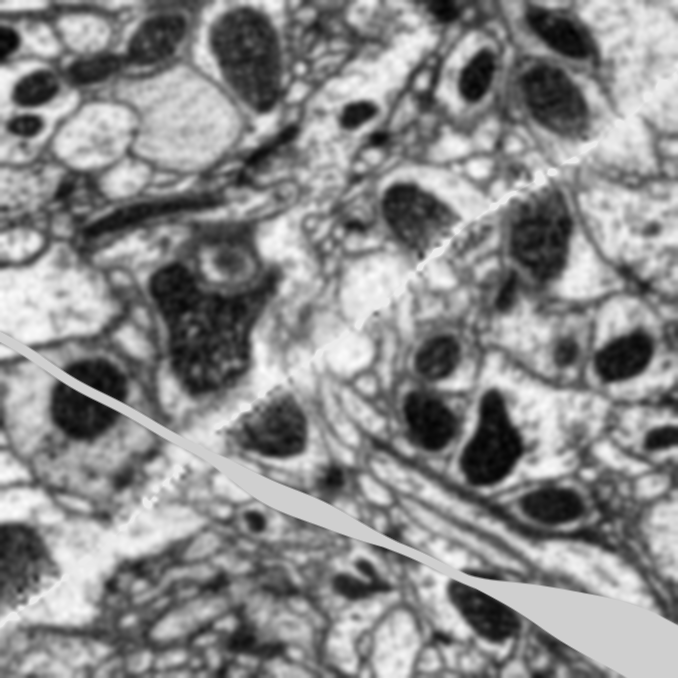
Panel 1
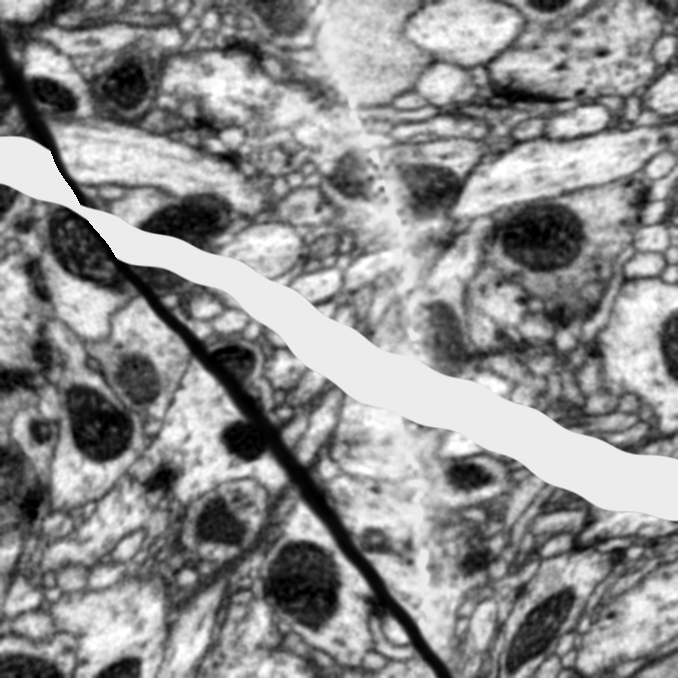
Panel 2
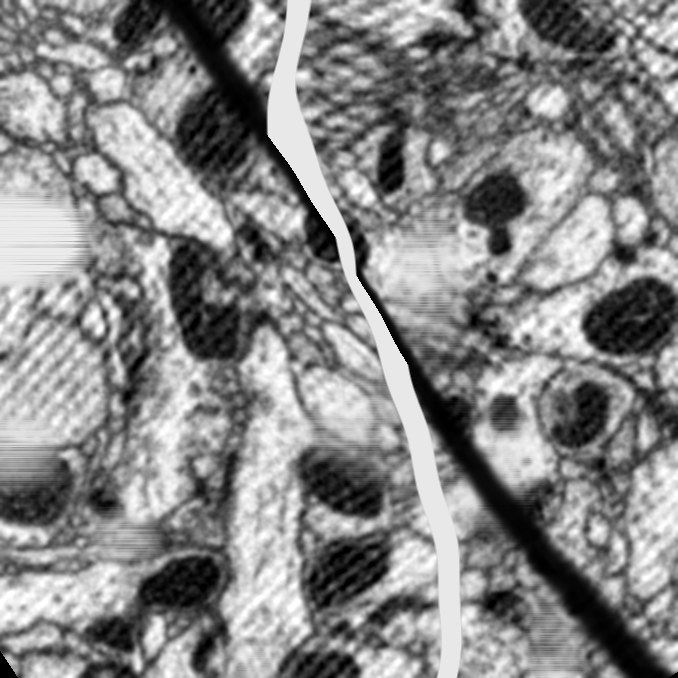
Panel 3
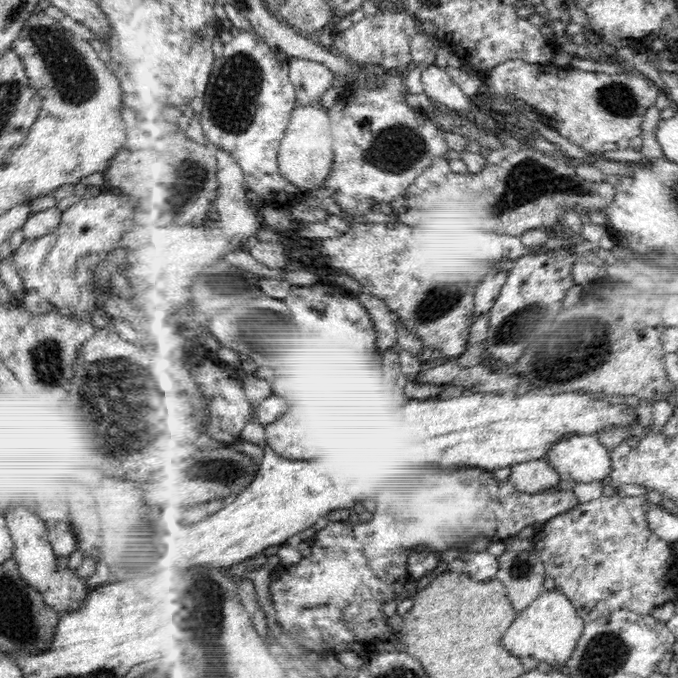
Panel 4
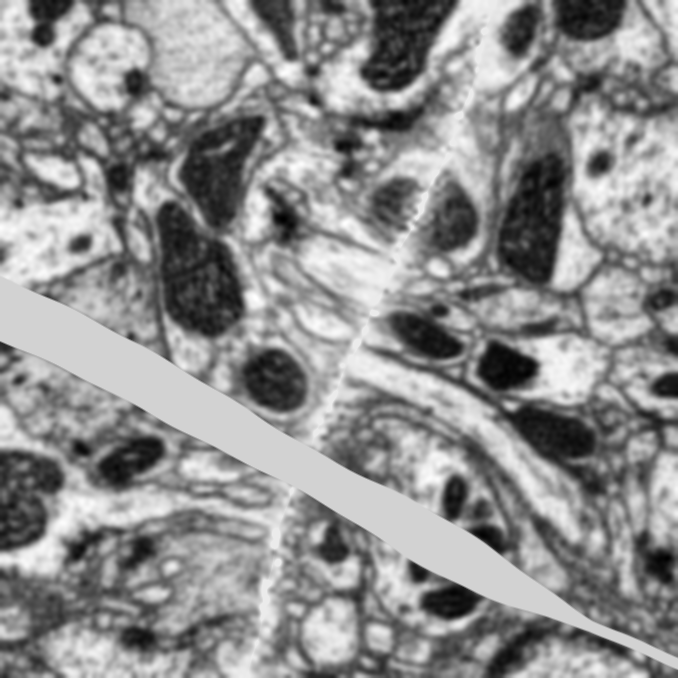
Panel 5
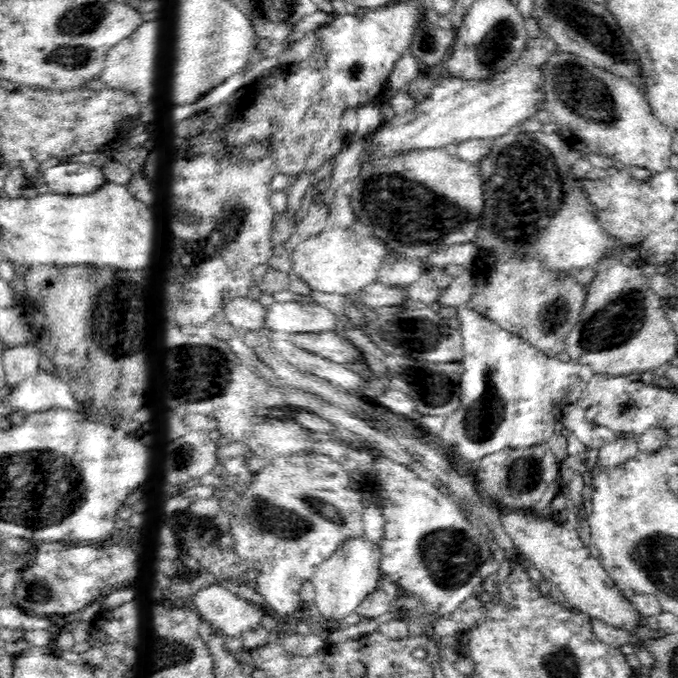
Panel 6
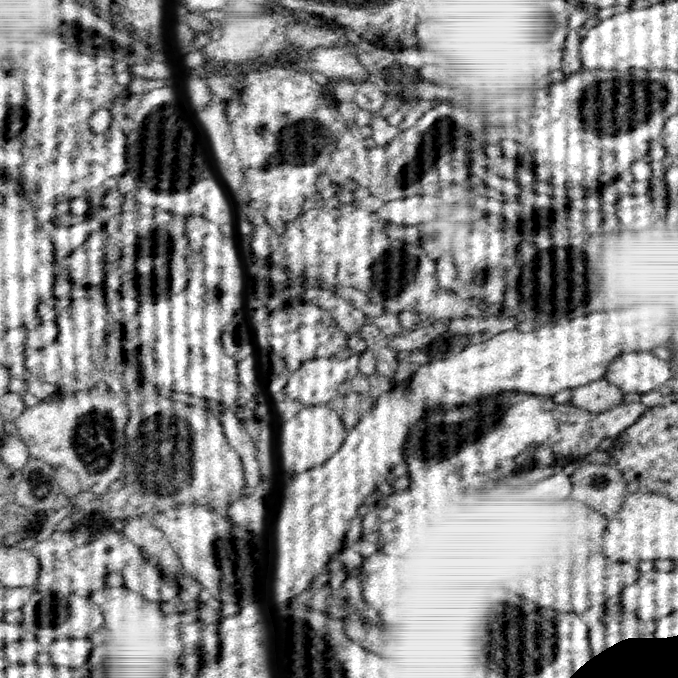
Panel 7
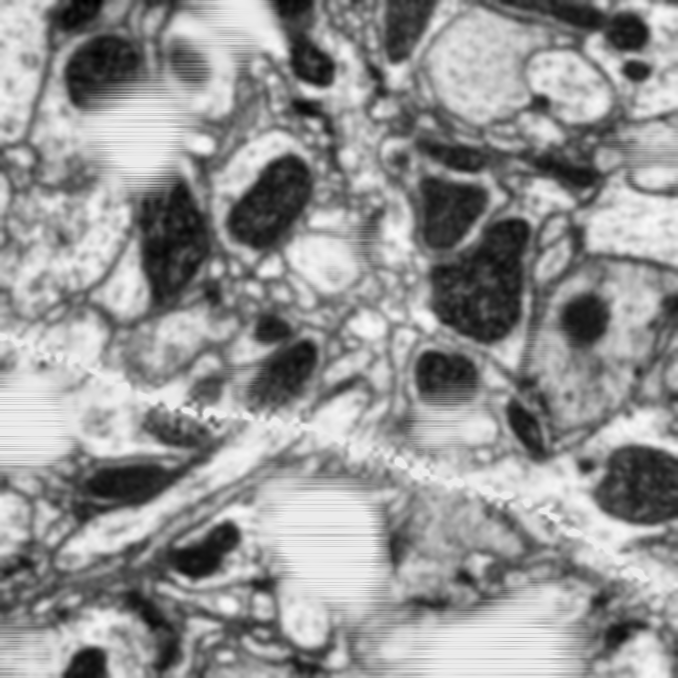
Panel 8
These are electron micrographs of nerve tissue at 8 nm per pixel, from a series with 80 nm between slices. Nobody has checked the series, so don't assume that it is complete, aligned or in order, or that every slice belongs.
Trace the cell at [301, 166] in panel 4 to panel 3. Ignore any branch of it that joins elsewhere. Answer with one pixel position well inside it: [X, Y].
[582, 241]

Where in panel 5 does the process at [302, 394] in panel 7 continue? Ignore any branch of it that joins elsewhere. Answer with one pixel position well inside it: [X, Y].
[320, 322]

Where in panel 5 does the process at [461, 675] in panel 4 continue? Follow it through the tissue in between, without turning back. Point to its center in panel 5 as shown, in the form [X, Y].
[198, 51]

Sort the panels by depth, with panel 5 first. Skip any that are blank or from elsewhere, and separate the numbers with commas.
5, 8, 1, 6, 2, 3, 7, 4

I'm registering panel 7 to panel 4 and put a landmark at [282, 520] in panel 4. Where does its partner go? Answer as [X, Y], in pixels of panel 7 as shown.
[323, 532]

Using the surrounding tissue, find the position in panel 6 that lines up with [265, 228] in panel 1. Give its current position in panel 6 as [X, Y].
[234, 183]

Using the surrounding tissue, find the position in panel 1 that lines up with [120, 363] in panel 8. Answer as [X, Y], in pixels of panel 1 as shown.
[573, 358]

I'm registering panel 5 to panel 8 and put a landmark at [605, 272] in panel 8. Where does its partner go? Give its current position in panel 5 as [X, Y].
[114, 274]

